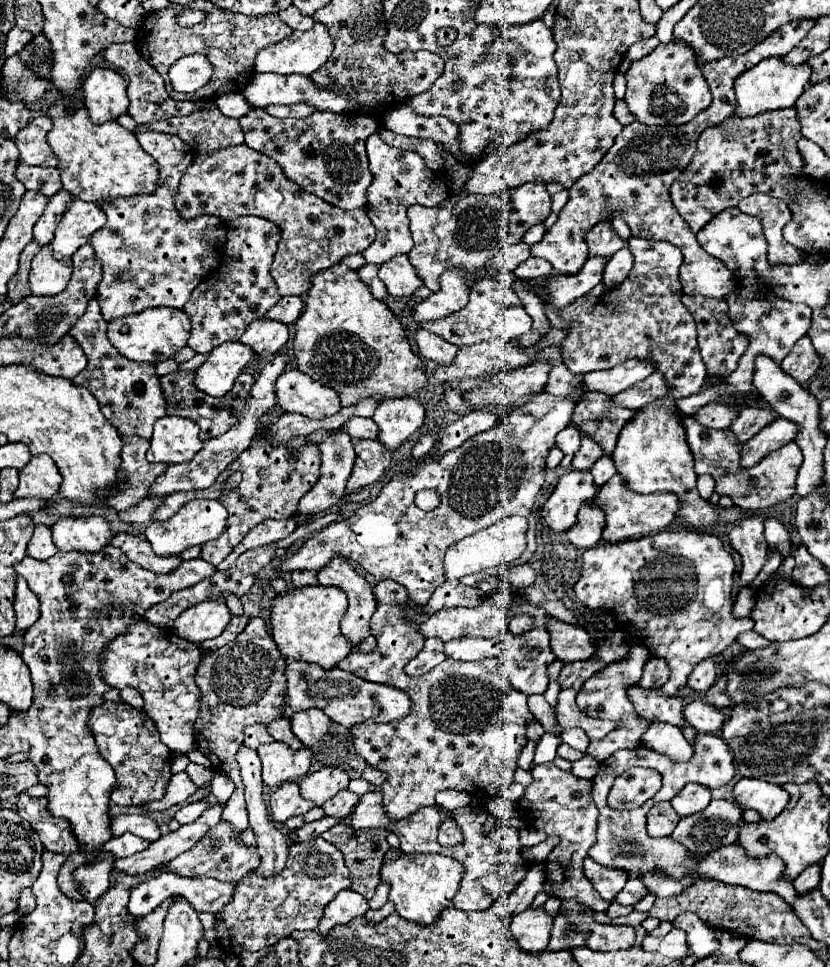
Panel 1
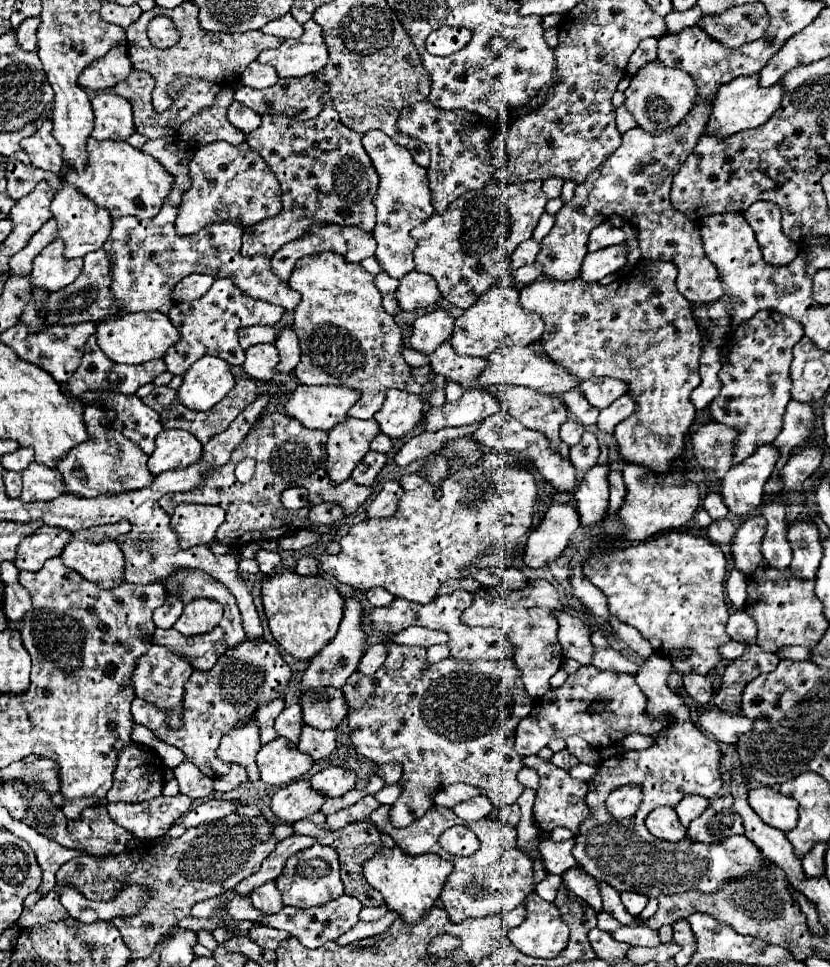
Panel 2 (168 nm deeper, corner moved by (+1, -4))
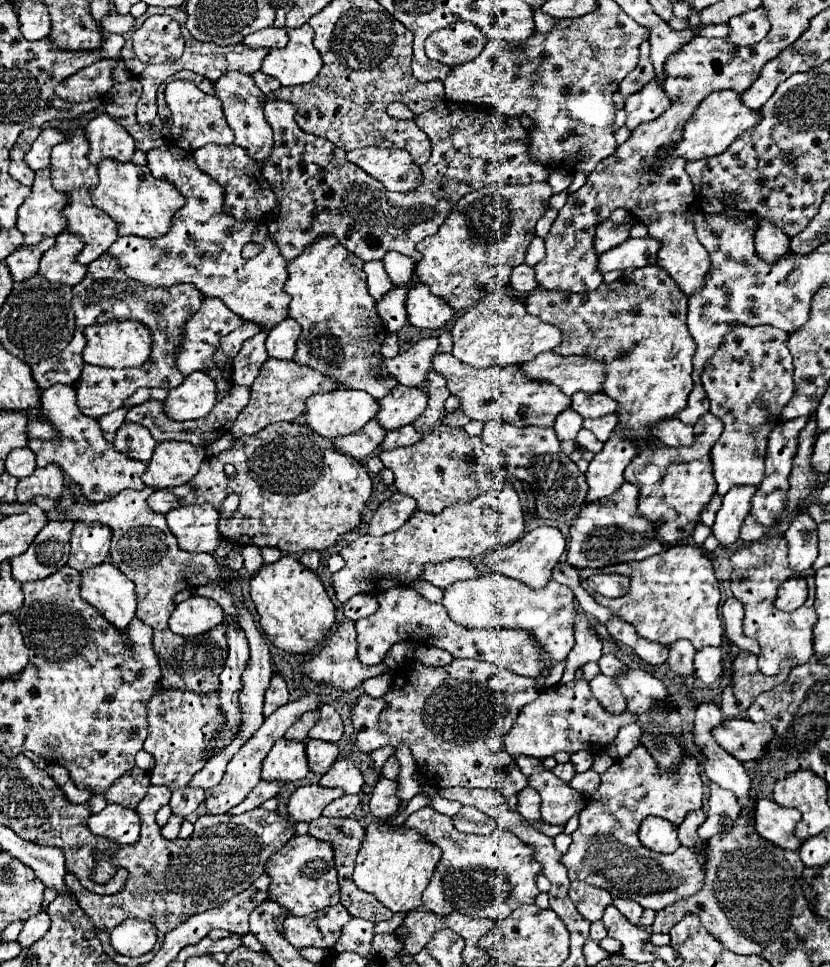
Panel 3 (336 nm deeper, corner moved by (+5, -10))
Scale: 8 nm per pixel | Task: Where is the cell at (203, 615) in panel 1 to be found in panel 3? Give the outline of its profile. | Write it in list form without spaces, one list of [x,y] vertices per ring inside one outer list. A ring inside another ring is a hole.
[[[192,595],[176,605],[170,617],[172,633],[178,633],[182,637],[202,635],[208,629],[214,629],[218,623],[222,623],[220,607],[214,601],[198,595]]]

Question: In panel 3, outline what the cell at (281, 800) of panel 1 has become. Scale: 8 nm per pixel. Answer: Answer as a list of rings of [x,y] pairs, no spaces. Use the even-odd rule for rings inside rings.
[[[320,785],[298,787],[290,795],[286,811],[294,821],[310,823],[310,821],[314,821],[322,815],[322,809],[328,803],[332,803],[334,799],[338,799],[342,795],[344,795],[344,791],[340,791],[340,789],[326,789],[326,787],[320,787]]]

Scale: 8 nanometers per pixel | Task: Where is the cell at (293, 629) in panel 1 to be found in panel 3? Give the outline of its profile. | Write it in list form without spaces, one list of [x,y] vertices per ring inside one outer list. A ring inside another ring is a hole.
[[[284,555],[272,565],[264,565],[250,581],[250,597],[260,615],[260,627],[274,647],[286,653],[310,653],[320,645],[334,625],[334,603],[322,581],[300,561]]]

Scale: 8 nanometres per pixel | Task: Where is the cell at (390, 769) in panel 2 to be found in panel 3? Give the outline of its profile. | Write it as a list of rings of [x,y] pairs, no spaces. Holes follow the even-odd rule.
[[[392,755],[386,763],[384,763],[384,769],[382,769],[382,777],[386,777],[386,779],[396,779],[398,777],[398,771],[400,771],[400,763],[398,763],[398,759]]]

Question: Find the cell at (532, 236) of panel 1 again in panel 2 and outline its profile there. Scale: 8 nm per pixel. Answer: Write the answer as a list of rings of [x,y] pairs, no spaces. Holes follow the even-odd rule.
[[[544,213],[544,215],[540,217],[540,223],[538,223],[536,231],[534,231],[534,239],[536,239],[536,241],[542,241],[542,239],[544,239],[544,235],[552,229],[552,225],[554,225],[554,215]]]

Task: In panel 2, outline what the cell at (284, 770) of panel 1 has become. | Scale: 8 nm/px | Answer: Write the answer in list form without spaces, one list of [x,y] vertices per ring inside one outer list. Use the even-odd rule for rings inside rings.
[[[276,737],[256,755],[260,769],[260,779],[270,785],[288,785],[300,779],[312,767],[314,759],[308,753],[302,753],[284,737]]]

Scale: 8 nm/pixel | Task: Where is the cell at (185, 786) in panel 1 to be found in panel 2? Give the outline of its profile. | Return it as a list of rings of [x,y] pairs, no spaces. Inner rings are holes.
[[[156,797],[142,803],[108,803],[106,811],[114,823],[134,833],[136,839],[156,839],[190,811],[190,797]]]

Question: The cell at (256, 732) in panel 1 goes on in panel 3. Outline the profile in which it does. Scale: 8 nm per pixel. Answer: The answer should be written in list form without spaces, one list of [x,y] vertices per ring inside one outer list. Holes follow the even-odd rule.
[[[274,675],[264,699],[264,717],[270,717],[278,707],[288,703],[288,689],[282,675]]]

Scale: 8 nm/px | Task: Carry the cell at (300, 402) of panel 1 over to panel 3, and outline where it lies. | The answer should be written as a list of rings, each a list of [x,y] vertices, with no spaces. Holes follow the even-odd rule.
[[[334,389],[334,391],[326,391],[326,393],[316,393],[310,399],[306,399],[306,411],[304,411],[304,419],[306,425],[326,437],[326,439],[336,439],[340,435],[348,435],[358,431],[360,427],[364,427],[370,419],[374,419],[376,411],[378,411],[378,403],[372,395],[364,393],[364,391],[354,391],[354,389]]]

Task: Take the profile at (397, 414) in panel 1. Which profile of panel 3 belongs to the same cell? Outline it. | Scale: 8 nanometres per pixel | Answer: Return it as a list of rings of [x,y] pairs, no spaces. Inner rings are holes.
[[[398,385],[378,401],[380,409],[376,413],[376,421],[380,423],[382,429],[396,431],[408,423],[414,423],[414,419],[418,419],[418,415],[424,411],[426,399],[428,397],[422,389],[410,389]]]

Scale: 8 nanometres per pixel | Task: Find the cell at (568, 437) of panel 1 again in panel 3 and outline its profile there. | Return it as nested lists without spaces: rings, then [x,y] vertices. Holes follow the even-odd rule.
[[[572,409],[562,411],[558,415],[556,423],[554,423],[554,431],[556,431],[556,435],[558,435],[560,441],[566,441],[566,439],[572,441],[572,439],[576,439],[576,433],[580,431],[580,427],[582,427],[582,417],[576,415],[576,411],[572,411]]]

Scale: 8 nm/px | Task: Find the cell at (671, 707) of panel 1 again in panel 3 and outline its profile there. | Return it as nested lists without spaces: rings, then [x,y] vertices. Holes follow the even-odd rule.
[[[586,679],[570,681],[566,685],[544,689],[534,703],[526,705],[520,711],[512,731],[506,735],[506,749],[510,755],[528,755],[536,759],[544,759],[556,751],[576,753],[584,749],[600,753],[616,739],[620,727],[636,721],[638,717],[630,711],[624,711],[620,715],[606,711],[592,695]]]

